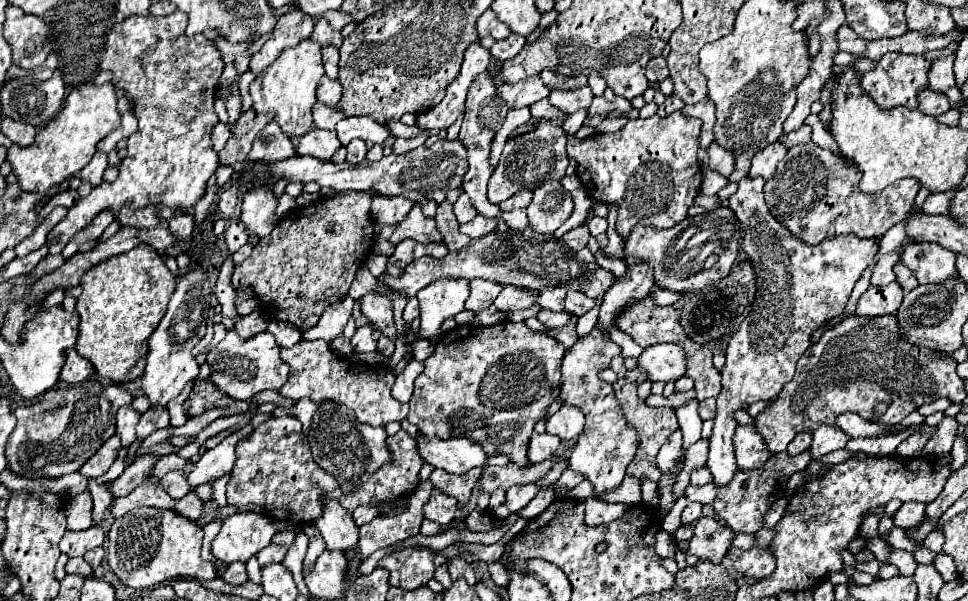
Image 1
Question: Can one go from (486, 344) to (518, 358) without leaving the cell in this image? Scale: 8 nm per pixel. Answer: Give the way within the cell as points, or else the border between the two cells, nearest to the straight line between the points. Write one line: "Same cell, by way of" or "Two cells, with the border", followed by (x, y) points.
Same cell, by way of (516, 354)

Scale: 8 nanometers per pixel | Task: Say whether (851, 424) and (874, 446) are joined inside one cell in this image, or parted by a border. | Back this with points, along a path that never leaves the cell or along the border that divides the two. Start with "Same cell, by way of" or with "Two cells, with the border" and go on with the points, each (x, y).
Two cells, with the border (850, 439), (877, 438), (889, 435), (895, 436), (899, 433), (903, 433), (905, 431), (913, 429), (913, 425)

